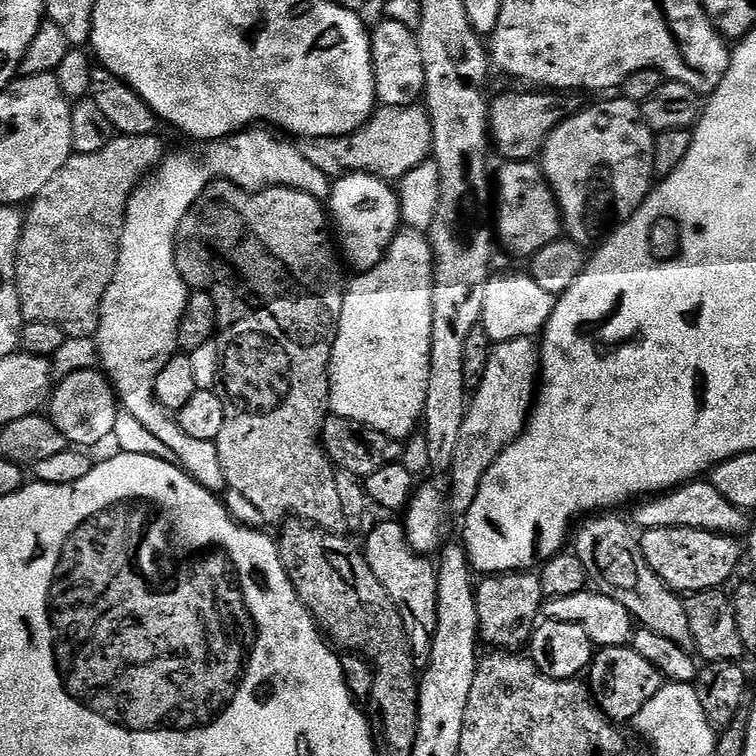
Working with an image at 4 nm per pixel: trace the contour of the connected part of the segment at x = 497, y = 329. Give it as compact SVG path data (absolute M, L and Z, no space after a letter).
M492 274L488 277L486 298L482 298L480 324L492 339L493 345L518 338L536 338L543 333L544 328L550 322L550 316L554 314L556 302L557 297L551 296L547 290L542 290L542 286L538 286L538 282L534 282L534 278L530 274L524 274L524 276L496 276L496 274Z

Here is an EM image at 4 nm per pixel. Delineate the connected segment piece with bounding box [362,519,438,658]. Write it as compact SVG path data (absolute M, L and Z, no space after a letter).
M384 520L372 528L368 541L362 544L362 551L370 570L374 572L378 581L386 588L388 594L400 608L401 616L411 635L411 644L415 655L420 658L427 657L432 643L432 633L436 631L436 595L438 594L438 578L436 577L437 565L432 564L427 555L416 552L408 541L408 535L403 523L397 520Z

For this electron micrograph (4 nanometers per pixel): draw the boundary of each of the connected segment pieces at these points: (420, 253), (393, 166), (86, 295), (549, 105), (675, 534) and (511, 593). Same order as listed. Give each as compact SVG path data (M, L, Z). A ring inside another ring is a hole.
M416 230L397 231L395 238L388 245L382 262L378 266L361 271L356 281L347 285L342 302L342 318L336 331L336 341L330 354L330 398L328 406L331 415L341 416L347 420L353 420L359 424L370 426L390 438L403 441L417 431L424 414L424 403L428 393L428 383L430 382L430 346L432 345L432 307L434 298L432 297L432 245L427 235L421 234Z
M424 106L410 108L377 107L372 117L353 132L351 136L305 139L299 145L300 153L317 170L329 178L350 176L354 172L365 172L379 180L398 182L414 166L422 166L432 155L432 123Z
M116 134L98 154L73 154L66 166L32 199L16 255L16 288L25 321L50 322L62 329L65 337L95 337L100 325L100 304L118 266L128 198L166 155L158 137Z
M528 90L532 92L504 92L501 96L491 97L488 106L488 130L490 133L490 144L504 155L505 161L530 160L535 161L543 153L544 143L548 135L561 124L566 118L570 118L575 112L579 112L581 101L575 100L572 94L549 94L544 90Z
M650 528L639 537L642 552L650 569L670 590L681 594L693 592L714 592L725 587L724 583L736 572L736 567L742 562L742 544L735 535L694 530L693 528Z
M535 571L488 574L475 585L480 619L480 640L496 650L520 650L531 641L538 627L546 597Z

